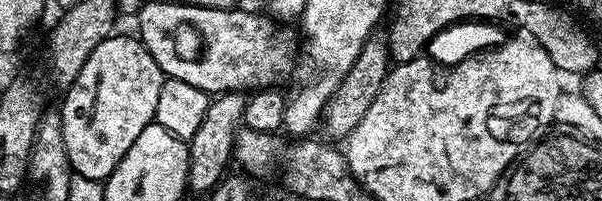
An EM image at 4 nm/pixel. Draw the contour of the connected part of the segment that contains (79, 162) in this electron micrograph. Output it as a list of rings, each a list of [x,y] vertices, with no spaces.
[[[118,36],[104,38],[96,51],[88,55],[80,75],[65,90],[66,98],[60,106],[71,170],[93,181],[105,182],[120,159],[124,159],[128,147],[140,139],[140,131],[152,124],[164,80],[156,59],[152,59],[137,36]]]

